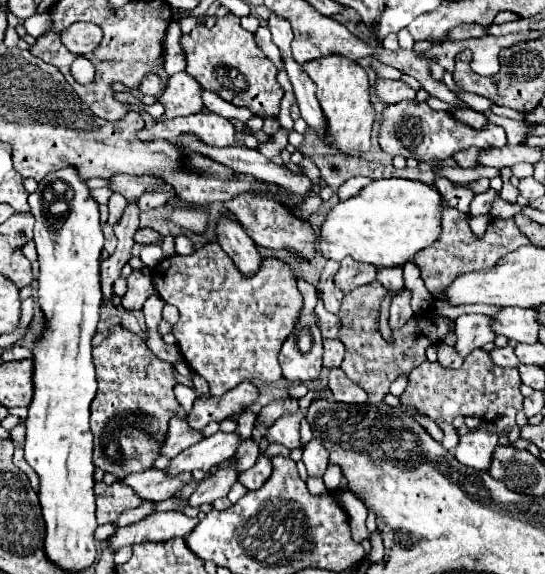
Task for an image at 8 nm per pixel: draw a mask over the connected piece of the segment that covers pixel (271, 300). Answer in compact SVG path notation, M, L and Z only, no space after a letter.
M205 244L189 256L161 260L151 276L159 298L177 306L181 318L173 336L191 370L207 380L211 396L223 396L245 380L271 384L281 378L277 356L303 308L295 274L287 264L267 258L253 278L243 278L219 244Z

